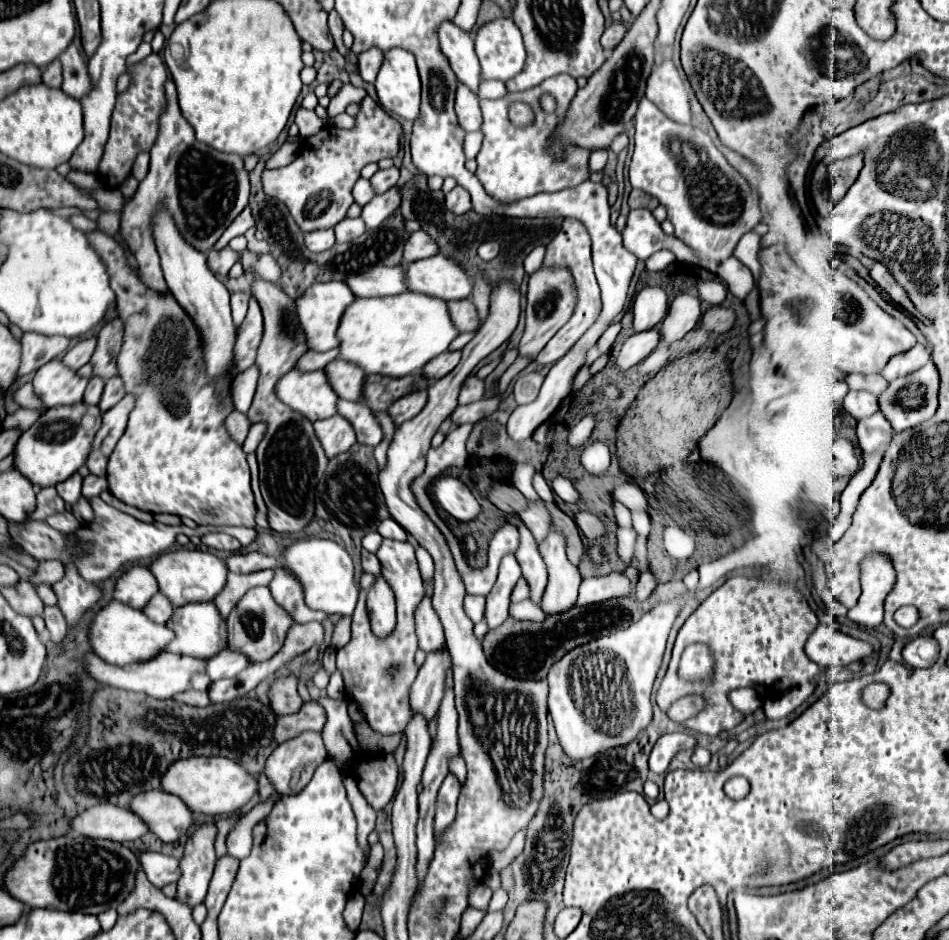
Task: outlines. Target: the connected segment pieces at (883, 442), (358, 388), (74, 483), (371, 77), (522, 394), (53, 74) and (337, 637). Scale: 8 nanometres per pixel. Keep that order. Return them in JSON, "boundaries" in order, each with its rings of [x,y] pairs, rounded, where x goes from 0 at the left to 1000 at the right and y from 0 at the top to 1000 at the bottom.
{"boundaries":[[[[927,437],[913,446],[906,446],[902,452],[902,461],[904,461],[904,473],[908,476],[910,482],[927,480],[927,476],[934,476],[942,465],[938,448]]],[[[354,382],[354,386],[348,386],[341,395],[358,424],[365,424],[371,429],[384,429],[381,414],[384,414],[386,399],[377,388],[362,382]]],[[[78,503],[76,507],[58,517],[62,528],[74,539],[82,535],[82,531],[84,531],[84,518],[86,518],[86,506],[82,505],[82,503]]],[[[394,52],[394,54],[384,54],[384,56],[379,56],[379,59],[377,59],[379,82],[381,82],[386,88],[394,88],[403,67],[405,67],[405,56],[403,56],[400,52]]],[[[565,395],[565,397],[554,397],[554,399],[550,399],[550,401],[544,405],[544,410],[542,410],[542,424],[544,424],[544,429],[550,431],[550,429],[563,427],[565,420],[567,420],[567,416],[569,416],[571,403],[573,403],[573,399],[567,397],[567,395]]],[[[63,65],[59,67],[53,67],[46,78],[44,78],[44,88],[51,90],[51,93],[57,93],[61,95],[65,90],[65,76],[63,76]]],[[[360,656],[358,663],[352,669],[352,678],[350,678],[350,688],[358,690],[365,686],[365,682],[369,680],[369,656]]]]}

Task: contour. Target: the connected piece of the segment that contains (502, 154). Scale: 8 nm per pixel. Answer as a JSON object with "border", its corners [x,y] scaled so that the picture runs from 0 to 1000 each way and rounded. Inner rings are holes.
{"border":[[[586,80],[582,84],[575,84],[569,93],[556,95],[554,99],[533,99],[527,105],[508,105],[506,114],[504,114],[504,103],[497,101],[497,97],[493,97],[493,93],[483,88],[481,122],[483,122],[483,131],[487,133],[487,137],[489,139],[504,139],[504,135],[508,133],[508,124],[510,124],[510,133],[508,133],[510,152],[508,152],[508,159],[502,167],[502,171],[504,171],[502,188],[506,190],[506,195],[510,197],[514,207],[518,207],[523,214],[542,216],[546,212],[552,212],[552,210],[558,210],[565,205],[584,205],[584,203],[592,203],[599,199],[607,199],[622,188],[622,184],[620,184],[622,161],[603,156],[603,161],[599,161],[599,167],[594,171],[586,171],[586,169],[577,167],[577,163],[575,163],[577,146],[584,139],[584,135],[588,133],[588,129],[596,122],[596,116],[599,116],[603,103],[607,101],[607,97],[609,97],[609,90],[607,90],[605,82]],[[573,99],[582,101],[588,107],[586,118],[575,120],[569,114],[569,103]],[[540,107],[552,107],[552,110],[561,112],[561,116],[565,120],[565,129],[561,135],[546,137],[537,131],[535,112]]]}

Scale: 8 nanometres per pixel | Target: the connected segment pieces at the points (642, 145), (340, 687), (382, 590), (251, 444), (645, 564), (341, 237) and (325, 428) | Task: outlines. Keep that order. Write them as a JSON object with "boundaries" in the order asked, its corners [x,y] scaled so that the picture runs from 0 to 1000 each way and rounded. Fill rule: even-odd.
{"boundaries":[[[[677,105],[668,124],[668,163],[664,171],[664,195],[668,201],[677,201],[691,210],[702,220],[704,233],[710,237],[712,252],[731,263],[742,276],[767,276],[780,256],[780,252],[795,244],[803,235],[801,210],[790,195],[765,171],[761,161],[738,137],[725,137],[712,133],[702,124],[687,107]],[[708,150],[717,150],[719,156],[727,154],[736,171],[729,176],[719,167],[712,167],[706,159]]],[[[356,712],[348,720],[348,727],[344,731],[344,737],[350,744],[360,744],[362,741],[362,722],[360,722],[360,716]]],[[[396,614],[396,620],[388,629],[388,654],[392,673],[400,680],[413,676],[417,667],[417,644],[413,627],[407,622],[403,614]]],[[[266,450],[263,456],[261,456],[261,463],[259,463],[257,471],[255,471],[255,480],[257,480],[259,484],[266,482],[266,480],[272,476],[276,463],[278,463],[278,450]]],[[[672,571],[670,578],[668,578],[668,595],[674,597],[677,607],[685,605],[685,586],[681,582],[681,573],[679,571]]],[[[379,231],[375,233],[360,233],[352,246],[354,246],[354,259],[365,259],[365,256],[371,256],[375,252],[379,252],[384,248],[384,235]]],[[[358,441],[333,448],[331,461],[333,461],[333,465],[335,465],[335,469],[337,469],[346,488],[350,488],[356,482],[367,480],[367,476],[371,476],[375,471],[371,452]]]]}

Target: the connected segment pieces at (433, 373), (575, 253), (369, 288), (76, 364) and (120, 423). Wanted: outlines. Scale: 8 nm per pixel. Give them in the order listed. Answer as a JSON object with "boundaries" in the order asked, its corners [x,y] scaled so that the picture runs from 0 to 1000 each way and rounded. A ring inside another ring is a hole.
{"boundaries":[[[[468,373],[468,378],[462,378],[459,382],[455,382],[455,386],[451,386],[451,390],[447,390],[447,399],[451,399],[455,405],[464,403],[483,388],[485,380],[485,373]]],[[[594,233],[590,248],[575,263],[571,284],[575,284],[575,286],[596,286],[596,288],[603,290],[603,301],[605,301],[605,310],[607,310],[607,327],[605,327],[605,333],[599,339],[599,344],[594,348],[590,348],[586,352],[586,356],[575,365],[575,369],[567,376],[567,380],[565,380],[567,388],[586,386],[586,382],[590,382],[590,378],[594,378],[594,373],[599,373],[599,369],[603,369],[603,365],[617,352],[617,348],[628,339],[628,335],[632,331],[632,307],[630,307],[628,295],[626,295],[622,259],[624,256],[622,256],[620,244],[609,233]]],[[[394,284],[371,297],[365,297],[367,305],[375,310],[375,316],[407,316],[430,310],[428,284]]],[[[101,359],[91,361],[91,363],[84,363],[84,365],[82,365],[80,369],[76,369],[63,384],[65,384],[70,390],[74,390],[74,393],[80,395],[80,393],[84,393],[86,388],[93,386],[99,367],[101,367]]],[[[131,422],[126,429],[122,429],[118,435],[114,435],[107,441],[107,454],[101,461],[97,482],[91,490],[97,505],[105,505],[105,507],[112,505],[114,486],[116,486],[120,473],[124,471],[126,463],[131,461],[137,435],[139,435],[139,422]]]]}

